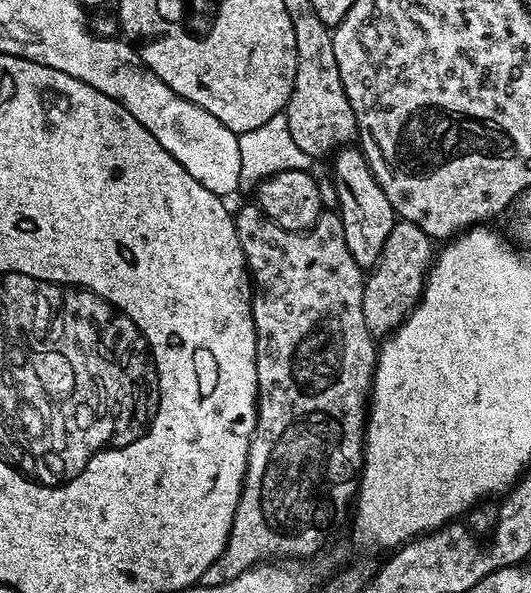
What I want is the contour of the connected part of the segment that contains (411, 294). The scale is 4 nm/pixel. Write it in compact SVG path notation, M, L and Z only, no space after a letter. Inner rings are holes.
M398 219L391 234L387 234L387 242L383 242L383 254L379 262L368 269L365 276L363 318L367 322L367 330L374 337L384 338L392 334L406 320L409 312L417 307L425 289L425 278L429 275L434 259L435 244L430 236L419 230L419 226Z

